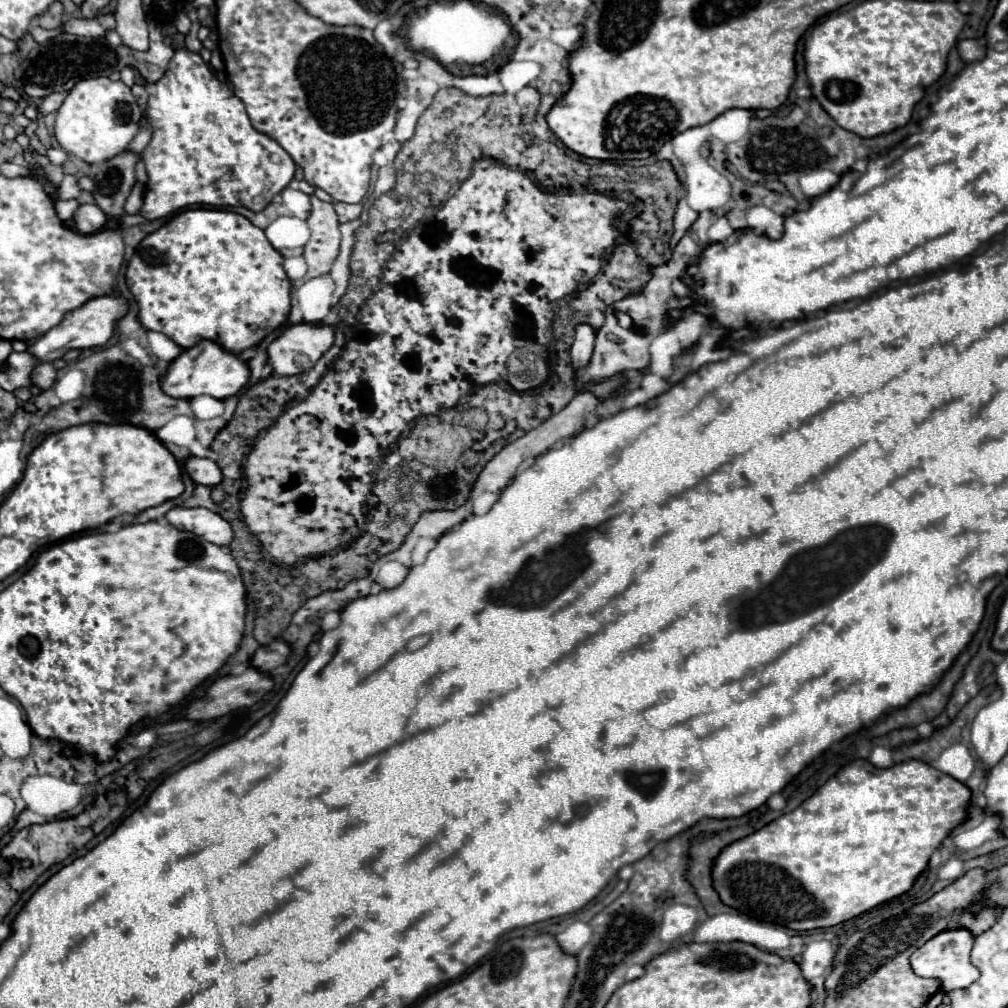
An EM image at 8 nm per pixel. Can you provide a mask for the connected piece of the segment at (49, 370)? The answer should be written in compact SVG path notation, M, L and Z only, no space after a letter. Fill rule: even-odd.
M36 364L32 374L30 374L30 380L40 388L40 390L46 390L46 388L52 388L54 380L56 380L56 368L52 364Z

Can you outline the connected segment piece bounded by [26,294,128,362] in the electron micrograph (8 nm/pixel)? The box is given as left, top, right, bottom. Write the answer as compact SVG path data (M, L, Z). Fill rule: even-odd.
M112 294L112 296L100 296L100 298L94 298L90 302L86 302L82 308L66 314L66 318L50 328L46 334L42 334L38 340L34 340L26 352L32 354L36 360L40 362L54 362L56 358L62 358L68 350L74 350L74 348L94 348L94 346L104 346L110 338L112 338L112 332L114 332L114 324L126 314L126 300L120 298L118 294Z

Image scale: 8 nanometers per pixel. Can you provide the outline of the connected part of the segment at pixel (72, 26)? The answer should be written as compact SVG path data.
M102 14L96 18L70 18L64 24L64 32L84 38L100 38L110 28L114 28L114 16L110 14Z

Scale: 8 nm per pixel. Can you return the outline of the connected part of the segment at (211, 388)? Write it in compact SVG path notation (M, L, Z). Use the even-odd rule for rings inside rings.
M202 340L196 346L184 350L178 358L174 358L166 370L166 374L160 378L160 388L164 394L172 398L196 398L196 396L212 396L216 400L230 398L242 390L242 386L248 382L250 370L248 364L238 360L234 354L224 352L218 344L212 340Z

